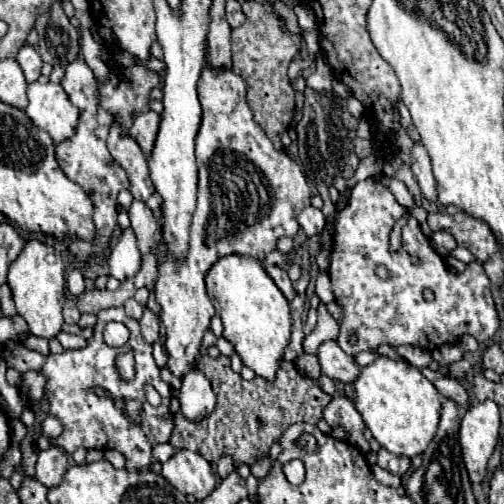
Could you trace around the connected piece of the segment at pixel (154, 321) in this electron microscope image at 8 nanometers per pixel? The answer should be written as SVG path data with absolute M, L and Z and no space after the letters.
M150 308L144 310L144 314L140 318L140 328L142 328L142 338L146 342L152 344L152 342L160 340L160 320L158 320L158 316Z

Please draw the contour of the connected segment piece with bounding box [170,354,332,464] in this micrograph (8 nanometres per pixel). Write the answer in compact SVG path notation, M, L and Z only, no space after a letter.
M204 354L198 368L206 374L216 394L216 408L206 416L206 420L186 420L182 414L174 414L176 428L172 432L170 444L176 448L186 448L204 456L210 464L216 464L222 454L234 456L236 464L254 464L264 458L274 442L280 440L282 432L296 422L318 424L324 406L332 396L324 394L316 380L302 376L292 362L282 360L282 368L274 382L264 378L244 380L240 374L232 372L230 360L226 356L212 358Z

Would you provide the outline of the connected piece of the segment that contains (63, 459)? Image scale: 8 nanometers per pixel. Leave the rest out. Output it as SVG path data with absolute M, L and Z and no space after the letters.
M52 446L38 454L36 462L36 480L42 482L46 488L54 488L62 482L62 476L68 468L68 456L62 448Z

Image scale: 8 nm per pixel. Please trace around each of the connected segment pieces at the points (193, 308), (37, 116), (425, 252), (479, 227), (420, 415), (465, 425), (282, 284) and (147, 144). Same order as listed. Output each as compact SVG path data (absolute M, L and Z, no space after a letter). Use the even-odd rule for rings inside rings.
M212 64L202 68L202 76L198 80L198 96L202 104L202 122L196 134L196 160L198 160L198 206L192 216L190 226L190 242L188 254L182 260L172 258L166 248L164 238L154 244L152 254L158 256L158 280L156 280L156 302L162 306L160 320L166 328L166 352L168 352L168 368L176 376L184 376L190 368L196 366L200 358L200 344L204 330L210 326L214 312L214 304L206 292L206 274L210 268L224 256L238 254L250 256L258 262L276 250L276 242L284 236L296 236L298 214L302 208L310 204L310 186L298 164L282 150L276 150L262 128L254 122L252 110L246 102L246 82L242 76L230 72L214 72Z
M32 82L28 84L28 108L26 114L32 118L32 122L46 130L52 140L56 144L60 144L62 140L68 140L70 136L74 136L74 128L78 126L78 108L74 108L74 104L70 104L70 98L66 96L66 92L62 90L60 84L40 84L40 82Z
M372 176L352 188L346 208L336 218L328 276L336 304L342 308L338 346L346 354L356 356L384 344L436 350L442 344L456 342L462 334L470 334L478 342L490 340L500 320L482 264L472 262L462 274L452 274L412 216L402 228L402 252L392 254L388 250L388 236L402 216L406 216L406 208L380 184L380 176ZM380 264L388 268L390 278L382 280L376 276ZM424 288L434 292L436 298L432 302L422 298ZM352 332L358 334L356 344L348 342Z
M436 212L428 214L428 226L438 232L446 230L456 238L456 244L468 248L480 262L488 260L488 256L500 250L500 244L484 220L478 220L466 212L458 212L454 216Z
M380 356L374 364L362 368L354 388L354 406L382 448L404 458L414 458L426 450L438 428L442 402L434 384L426 380L414 366L402 360Z
M492 400L478 402L462 416L460 422L460 446L466 470L474 484L480 484L488 476L488 460L496 448L500 434L498 406Z
M264 266L264 270L274 280L274 284L280 288L280 292L286 296L286 300L290 302L294 298L294 288L290 288L290 278L288 278L286 270L278 268L278 266Z
M156 112L134 116L130 136L138 142L138 146L146 156L150 156L150 148L154 148L154 136L158 136L158 124L160 124L160 116Z

